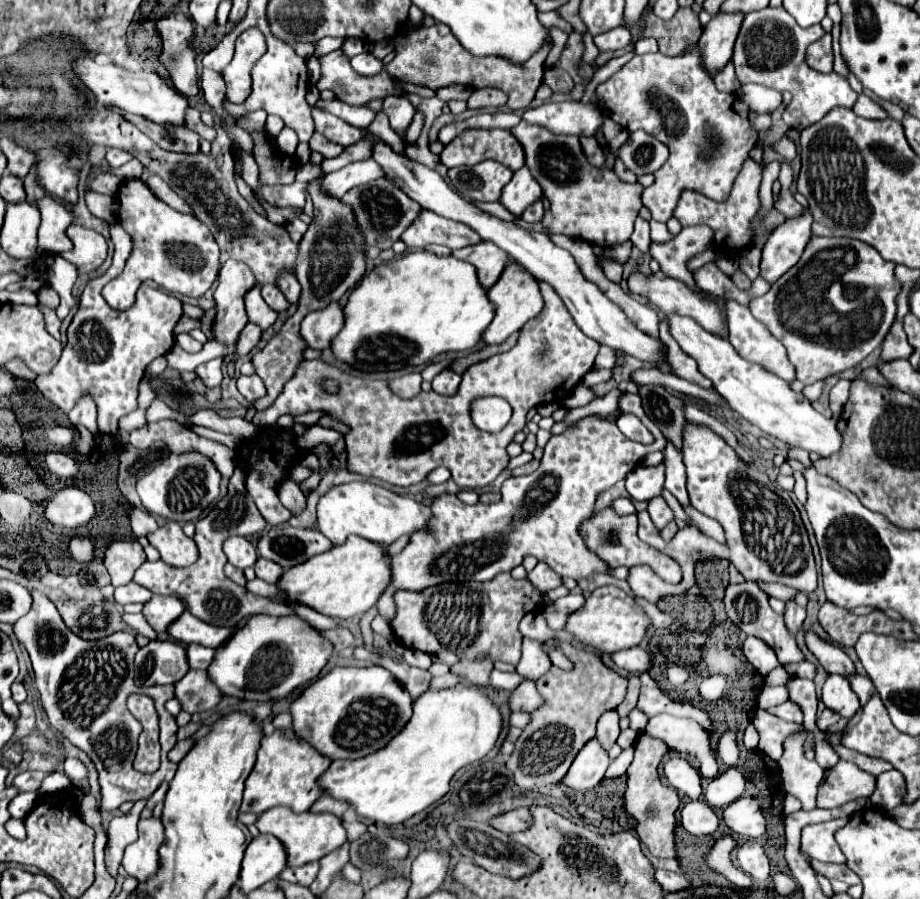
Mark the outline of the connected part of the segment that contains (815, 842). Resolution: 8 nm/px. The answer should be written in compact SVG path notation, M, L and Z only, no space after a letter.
M841 818L807 825L801 835L801 849L811 859L829 859L833 863L845 863L843 853L835 841L835 831L841 829L847 821L848 818Z

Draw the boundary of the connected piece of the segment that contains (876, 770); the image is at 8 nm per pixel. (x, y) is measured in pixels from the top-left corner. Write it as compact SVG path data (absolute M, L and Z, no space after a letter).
M833 745L833 749L835 749L835 753L837 753L841 759L855 763L859 769L863 769L865 773L871 773L873 777L877 777L879 773L885 773L885 771L891 771L891 769L893 769L891 763L887 763L887 761L883 761L883 759L875 759L875 757L861 755L861 753L851 751L851 749L843 747L843 745Z

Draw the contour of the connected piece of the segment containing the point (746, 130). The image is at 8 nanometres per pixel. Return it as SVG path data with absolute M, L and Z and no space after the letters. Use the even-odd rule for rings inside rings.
M691 45L687 53L675 57L663 53L635 55L607 83L597 87L597 99L623 129L643 129L669 147L667 163L655 173L655 183L643 191L643 205L661 223L671 219L685 189L693 189L713 201L725 201L735 177L749 159L749 151L759 143L759 131L753 127L757 113L737 95L723 93L715 87L711 73L703 69L697 45ZM707 127L713 127L723 137L723 145L711 161L701 161L697 153L705 145L703 135Z

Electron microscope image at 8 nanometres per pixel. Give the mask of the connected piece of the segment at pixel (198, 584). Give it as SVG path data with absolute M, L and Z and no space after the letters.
M239 459L235 473L229 481L229 491L227 495L215 505L215 509L205 517L197 521L197 531L195 531L195 541L199 541L199 559L185 567L185 569L165 569L165 563L159 559L155 563L145 561L133 581L147 587L151 593L157 595L175 595L185 603L185 609L191 611L195 617L201 621L207 621L211 625L223 625L223 627L235 627L243 617L249 615L291 615L293 611L287 609L283 603L275 603L265 597L257 597L249 593L245 587L235 585L231 579L225 577L223 565L227 563L227 557L223 553L223 541L233 535L253 535L259 533L265 527L263 517L259 517L259 511L251 499L251 495L245 489L245 463Z

